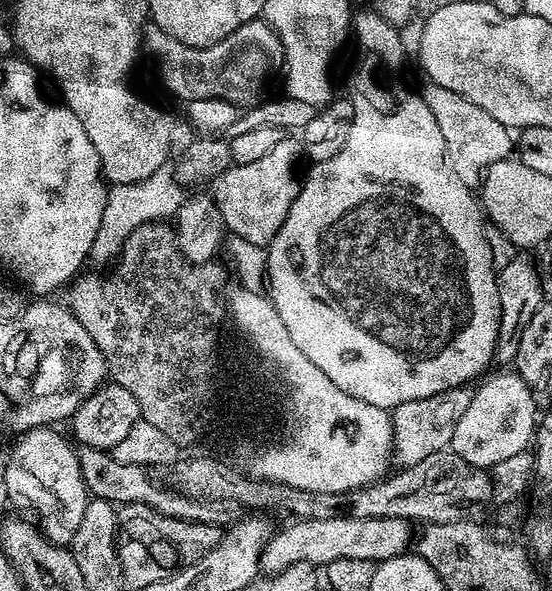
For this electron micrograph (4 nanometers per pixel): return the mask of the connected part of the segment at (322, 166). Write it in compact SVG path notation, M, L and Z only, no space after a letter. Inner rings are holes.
M357 65L353 67L352 76L354 83L350 86L348 97L354 104L354 119L348 140L344 140L344 148L340 148L332 160L315 162L309 167L311 170L304 174L296 200L284 224L280 224L280 232L276 232L265 251L265 277L270 278L268 297L276 312L280 312L280 320L284 320L284 328L288 328L296 348L300 348L300 352L304 352L304 356L308 356L308 360L312 360L312 364L316 364L316 368L320 368L320 372L332 380L332 384L348 392L348 396L368 404L393 408L408 400L436 396L473 383L473 378L481 379L487 373L486 365L494 362L500 320L498 275L493 266L488 240L485 239L484 214L479 199L471 187L458 179L446 161L444 136L440 136L436 116L432 116L432 108L424 104L421 93L417 89L409 90L402 80L397 84L374 86L370 70L362 70Z

